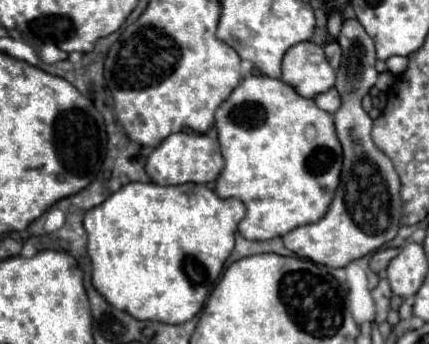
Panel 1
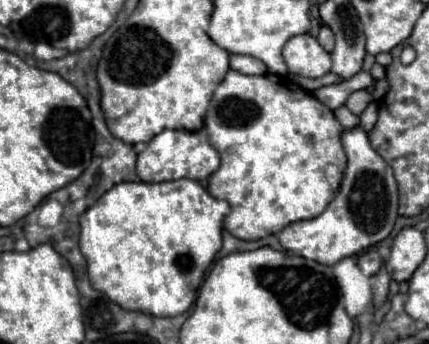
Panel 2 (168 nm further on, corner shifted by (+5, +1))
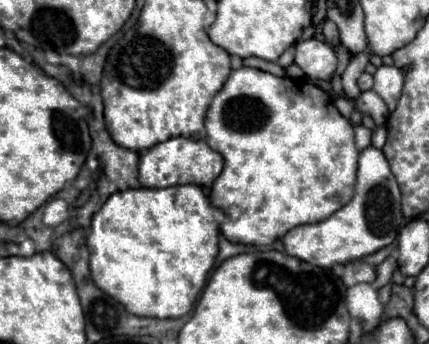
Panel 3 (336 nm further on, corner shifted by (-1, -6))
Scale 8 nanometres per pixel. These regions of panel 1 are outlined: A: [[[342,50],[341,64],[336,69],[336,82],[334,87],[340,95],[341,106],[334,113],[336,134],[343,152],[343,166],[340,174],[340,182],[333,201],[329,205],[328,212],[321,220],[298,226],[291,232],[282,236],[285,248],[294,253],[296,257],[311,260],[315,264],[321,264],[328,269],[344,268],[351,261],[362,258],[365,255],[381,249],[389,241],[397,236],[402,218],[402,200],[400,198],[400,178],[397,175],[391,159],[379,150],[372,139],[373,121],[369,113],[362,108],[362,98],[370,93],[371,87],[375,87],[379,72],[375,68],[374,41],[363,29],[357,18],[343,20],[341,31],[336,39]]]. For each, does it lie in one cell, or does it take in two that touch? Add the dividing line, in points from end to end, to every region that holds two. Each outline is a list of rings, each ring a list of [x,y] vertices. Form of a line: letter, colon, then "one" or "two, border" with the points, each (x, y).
A: one

